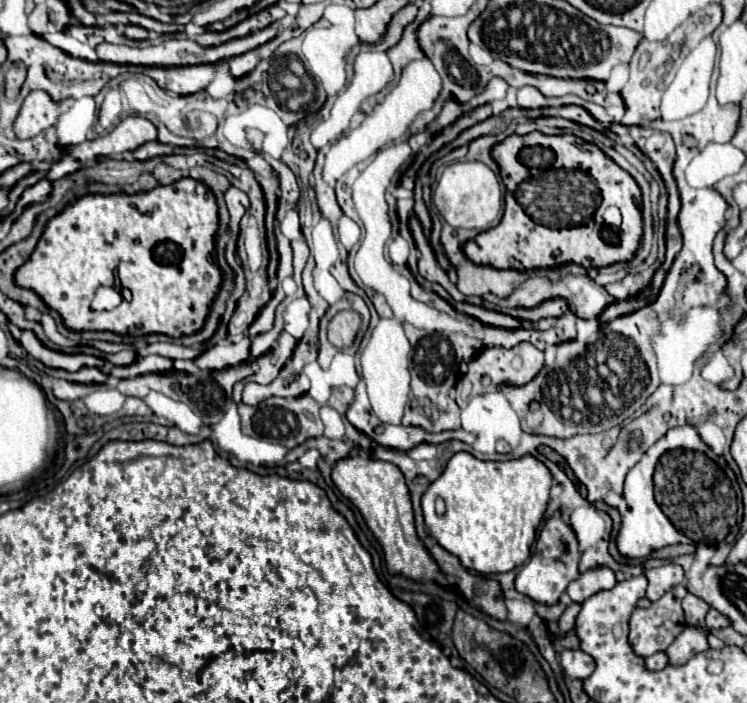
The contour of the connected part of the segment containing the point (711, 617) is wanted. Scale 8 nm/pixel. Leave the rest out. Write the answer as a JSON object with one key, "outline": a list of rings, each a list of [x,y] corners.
{"outline":[[[712,608],[708,612],[708,616],[706,616],[706,626],[710,630],[714,630],[714,628],[726,628],[726,626],[730,626],[730,620],[728,620],[728,616],[724,616],[724,614],[720,614],[718,610]]]}

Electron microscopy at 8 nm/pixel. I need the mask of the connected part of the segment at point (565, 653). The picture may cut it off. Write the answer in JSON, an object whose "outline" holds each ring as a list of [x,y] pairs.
{"outline":[[[562,650],[560,664],[568,678],[580,678],[580,680],[588,678],[596,668],[594,658],[582,650]]]}

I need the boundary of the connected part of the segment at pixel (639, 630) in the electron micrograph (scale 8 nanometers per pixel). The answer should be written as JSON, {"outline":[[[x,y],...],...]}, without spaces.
{"outline":[[[678,584],[674,588],[670,588],[660,600],[652,602],[648,608],[636,608],[630,616],[630,644],[634,648],[634,652],[638,656],[652,656],[660,650],[666,650],[674,638],[686,628],[686,620],[684,620],[684,612],[682,612],[682,598],[688,594],[688,590]]]}

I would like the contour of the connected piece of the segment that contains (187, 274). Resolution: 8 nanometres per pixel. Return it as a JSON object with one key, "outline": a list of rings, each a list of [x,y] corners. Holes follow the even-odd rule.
{"outline":[[[180,178],[178,182],[174,184],[168,184],[168,186],[156,186],[152,190],[146,190],[146,192],[140,192],[140,194],[86,194],[86,196],[80,196],[76,200],[72,200],[60,214],[56,214],[54,218],[50,218],[44,226],[44,232],[30,256],[30,260],[26,260],[18,270],[16,270],[16,284],[22,286],[22,288],[30,288],[34,290],[42,300],[44,304],[50,308],[50,310],[56,310],[64,324],[70,328],[70,330],[76,330],[76,332],[82,332],[82,330],[110,330],[110,332],[116,332],[116,334],[130,334],[130,336],[144,336],[144,334],[166,334],[166,336],[172,336],[172,338],[180,338],[180,336],[188,336],[188,334],[194,334],[198,332],[204,322],[206,322],[206,316],[210,312],[210,304],[220,288],[220,282],[222,282],[222,272],[216,264],[216,252],[214,252],[214,234],[216,234],[216,228],[218,228],[218,206],[216,206],[216,198],[212,194],[212,190],[208,186],[204,186],[202,182],[198,180],[192,180],[192,178]],[[120,280],[120,286],[122,288],[128,288],[132,290],[132,300],[130,302],[122,302],[120,308],[114,308],[110,312],[94,312],[90,308],[90,302],[94,298],[94,292],[100,288],[100,286],[110,286],[114,288]]]}

